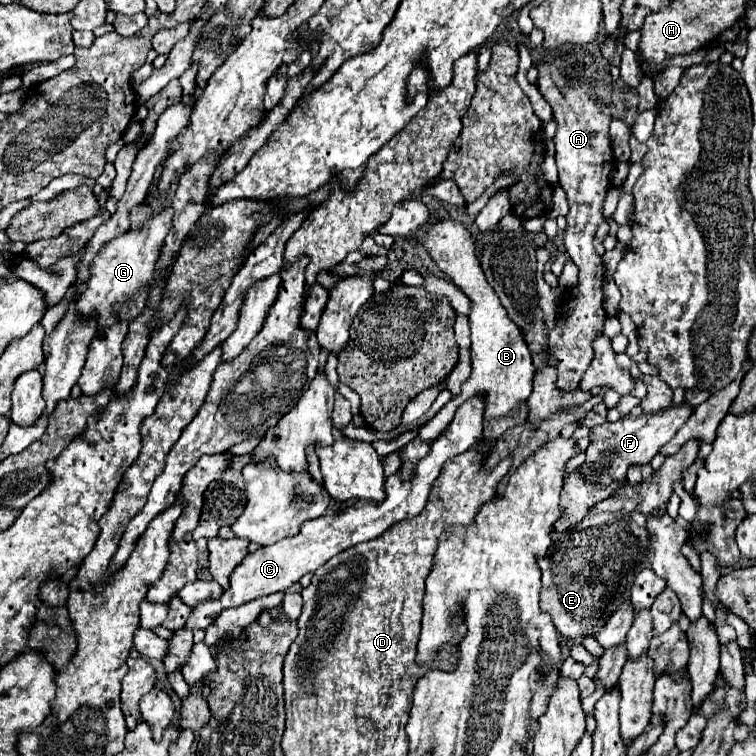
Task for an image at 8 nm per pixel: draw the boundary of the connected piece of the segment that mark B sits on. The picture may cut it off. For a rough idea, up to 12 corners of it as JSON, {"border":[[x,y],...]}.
{"border":[[448,218],[424,246],[472,300],[472,374],[419,430],[435,439],[486,394],[486,420],[516,412],[536,372],[484,278],[470,232]]}

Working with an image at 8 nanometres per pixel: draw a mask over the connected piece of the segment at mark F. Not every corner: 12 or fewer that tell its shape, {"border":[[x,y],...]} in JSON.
{"border":[[688,404],[590,430],[584,482],[626,486],[690,418]]}

